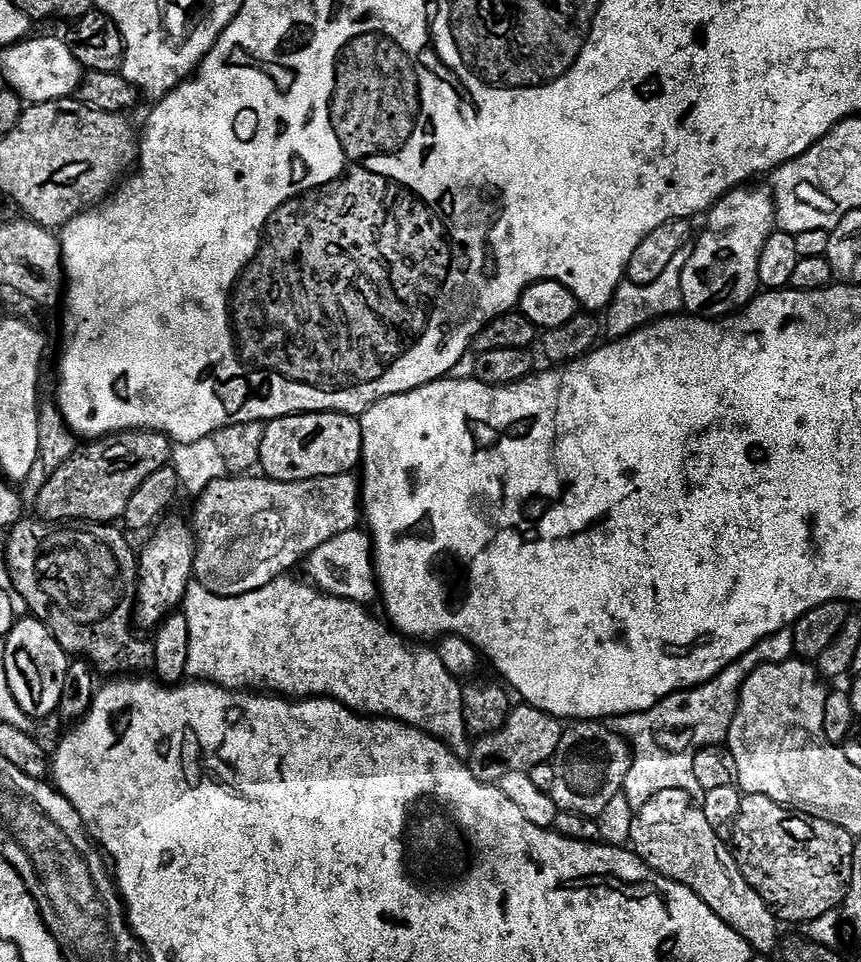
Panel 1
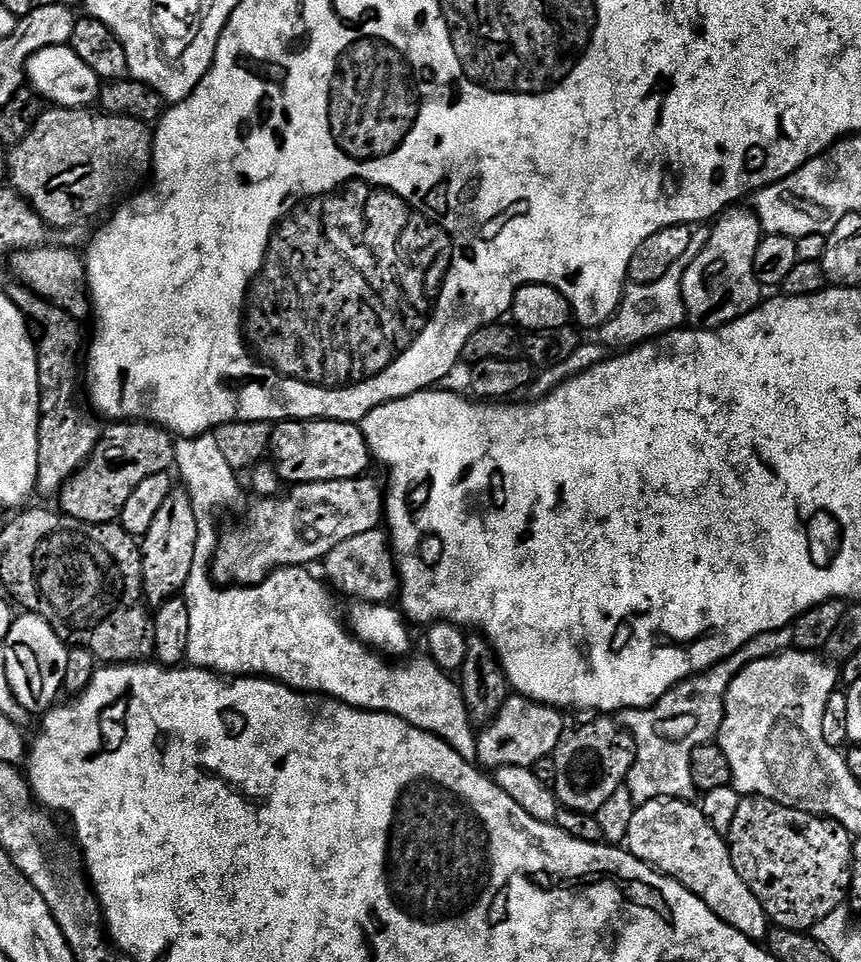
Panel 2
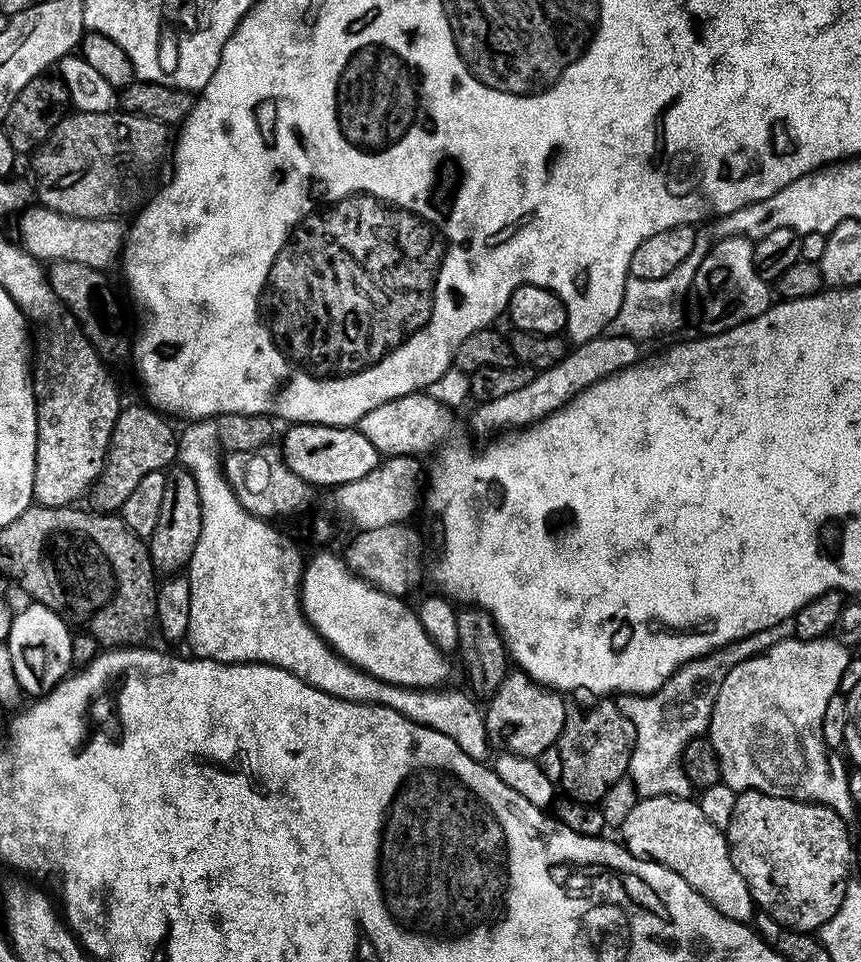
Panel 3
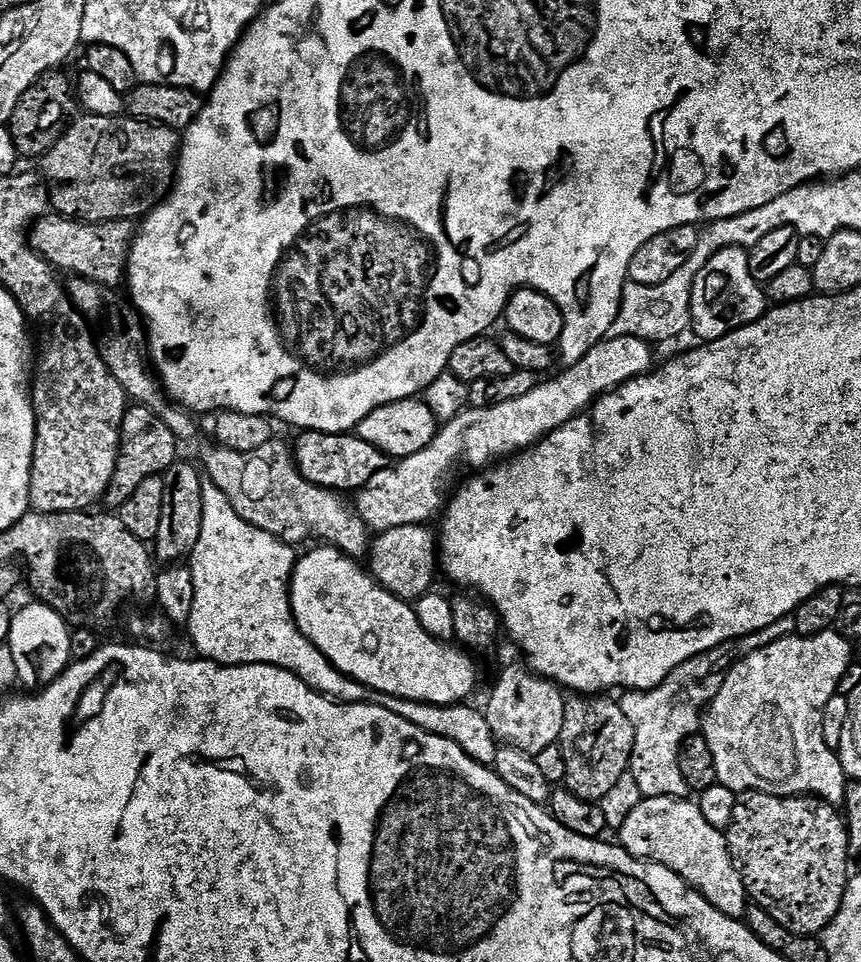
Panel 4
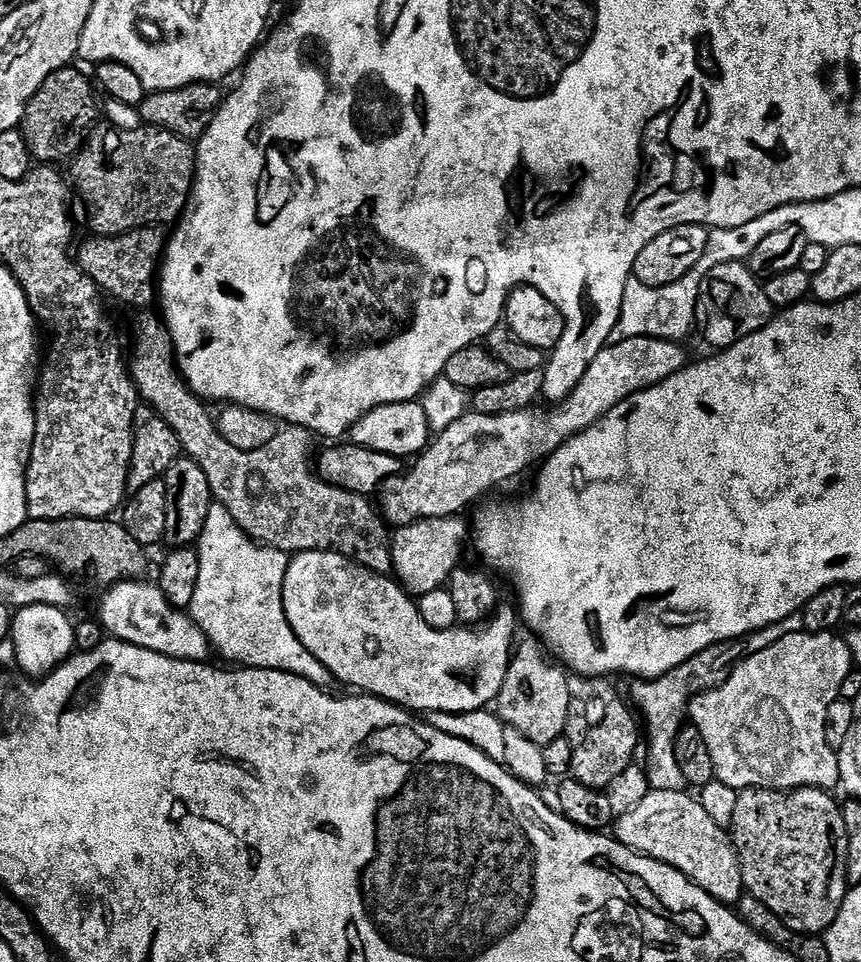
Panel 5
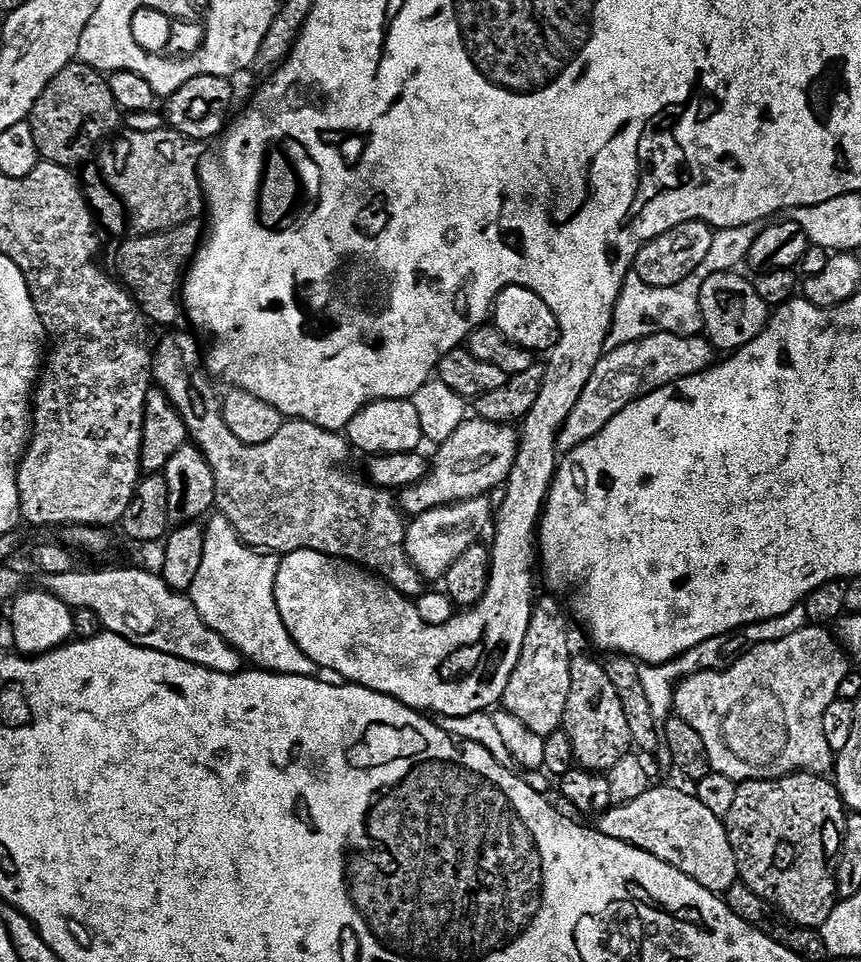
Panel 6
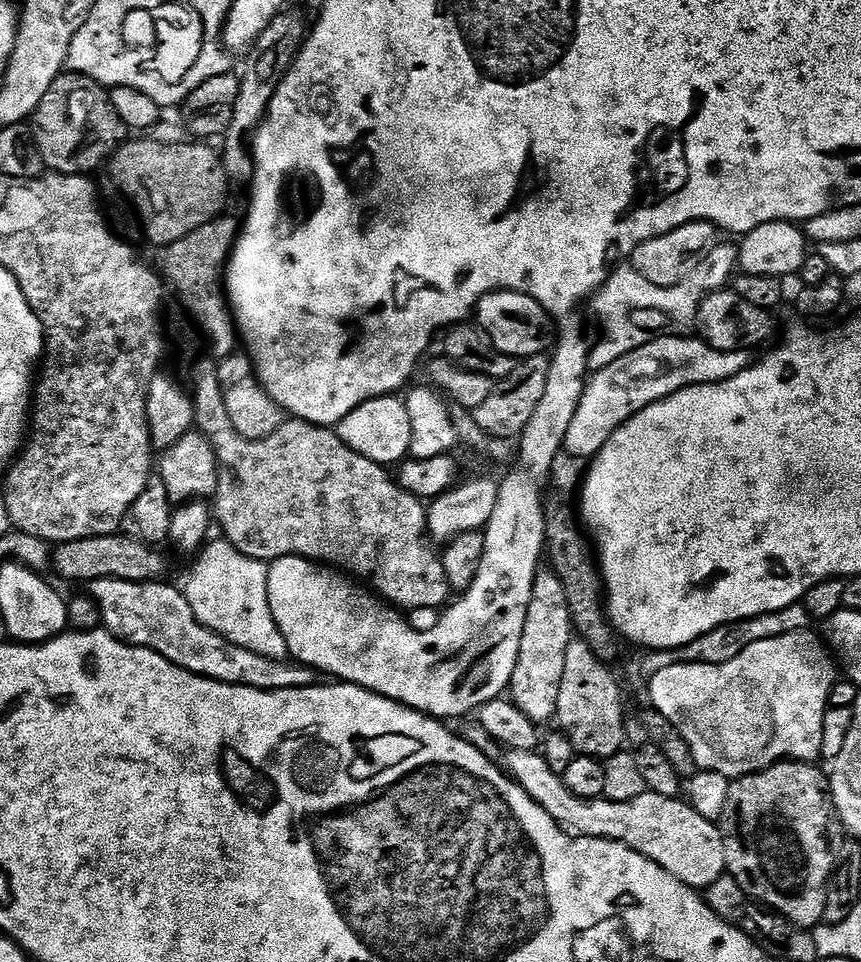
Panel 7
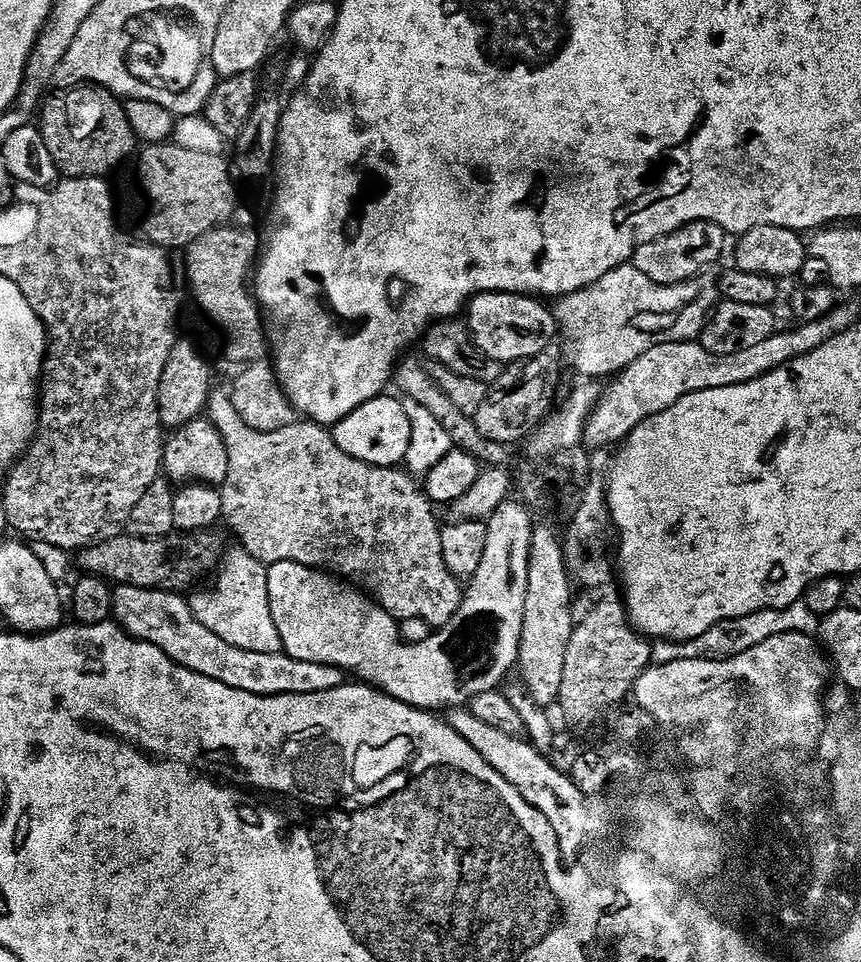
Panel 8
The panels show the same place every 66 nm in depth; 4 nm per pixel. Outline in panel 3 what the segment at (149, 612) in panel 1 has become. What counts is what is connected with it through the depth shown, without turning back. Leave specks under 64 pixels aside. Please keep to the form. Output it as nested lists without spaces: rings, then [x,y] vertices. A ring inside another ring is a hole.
[[[182,466],[167,473],[166,499],[162,501],[162,515],[158,518],[158,530],[150,541],[152,565],[157,573],[172,578],[183,573],[198,550],[198,538],[202,538],[202,498],[198,494],[198,482]]]

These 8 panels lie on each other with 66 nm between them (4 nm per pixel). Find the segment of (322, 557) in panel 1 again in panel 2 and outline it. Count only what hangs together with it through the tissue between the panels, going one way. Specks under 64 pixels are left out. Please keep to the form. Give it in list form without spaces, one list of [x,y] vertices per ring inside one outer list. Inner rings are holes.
[[[383,527],[366,530],[366,534],[354,534],[354,538],[338,542],[338,546],[334,546],[334,550],[324,557],[322,567],[327,583],[333,589],[338,588],[346,595],[354,596],[355,601],[386,604],[397,599],[400,577],[396,570],[396,558],[392,555],[390,537]]]

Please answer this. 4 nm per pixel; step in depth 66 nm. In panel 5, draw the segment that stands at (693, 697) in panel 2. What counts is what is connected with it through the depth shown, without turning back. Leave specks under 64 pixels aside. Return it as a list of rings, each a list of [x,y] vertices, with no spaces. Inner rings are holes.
[[[799,615],[786,618],[780,624],[763,628],[761,632],[739,640],[723,640],[721,644],[710,646],[698,654],[694,654],[686,662],[682,662],[674,670],[656,677],[654,680],[641,679],[632,688],[631,703],[636,703],[635,711],[644,715],[644,724],[648,727],[648,786],[651,791],[670,790],[679,792],[685,787],[682,770],[678,770],[678,758],[674,758],[674,742],[686,720],[686,709],[693,696],[710,688],[717,688],[732,673],[733,667],[745,656],[773,644],[790,632],[799,632],[802,621]]]

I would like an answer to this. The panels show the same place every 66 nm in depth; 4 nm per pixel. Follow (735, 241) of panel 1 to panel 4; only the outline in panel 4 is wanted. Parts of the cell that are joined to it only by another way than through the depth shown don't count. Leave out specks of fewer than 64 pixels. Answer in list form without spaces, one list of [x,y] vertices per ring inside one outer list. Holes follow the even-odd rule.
[[[738,247],[723,248],[721,252],[714,254],[710,258],[710,262],[706,262],[706,266],[702,266],[702,270],[694,282],[692,287],[692,323],[690,328],[693,333],[696,331],[697,341],[717,340],[742,326],[750,326],[754,322],[758,322],[758,318],[762,318],[769,307],[770,301],[761,281],[756,280],[754,274],[750,272],[748,252]]]

